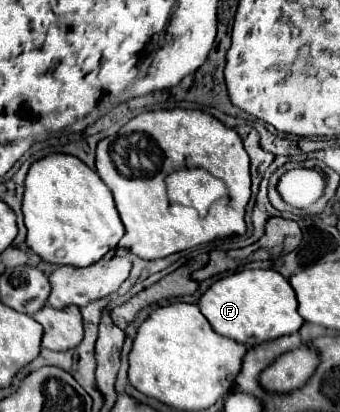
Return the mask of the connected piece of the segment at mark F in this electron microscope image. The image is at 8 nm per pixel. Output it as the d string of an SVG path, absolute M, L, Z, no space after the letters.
M241 270L225 276L213 282L199 298L199 308L217 334L247 346L295 334L303 326L303 318L297 314L295 292L289 280L275 270Z

